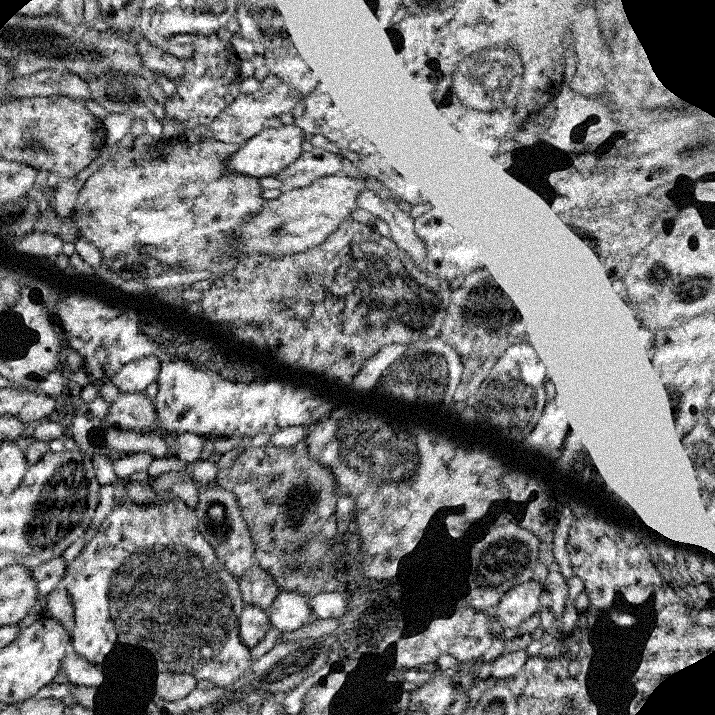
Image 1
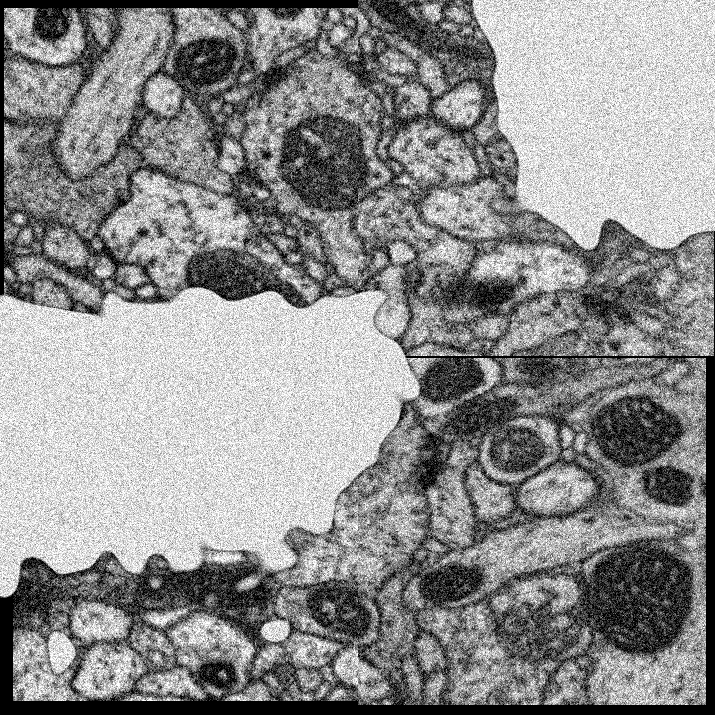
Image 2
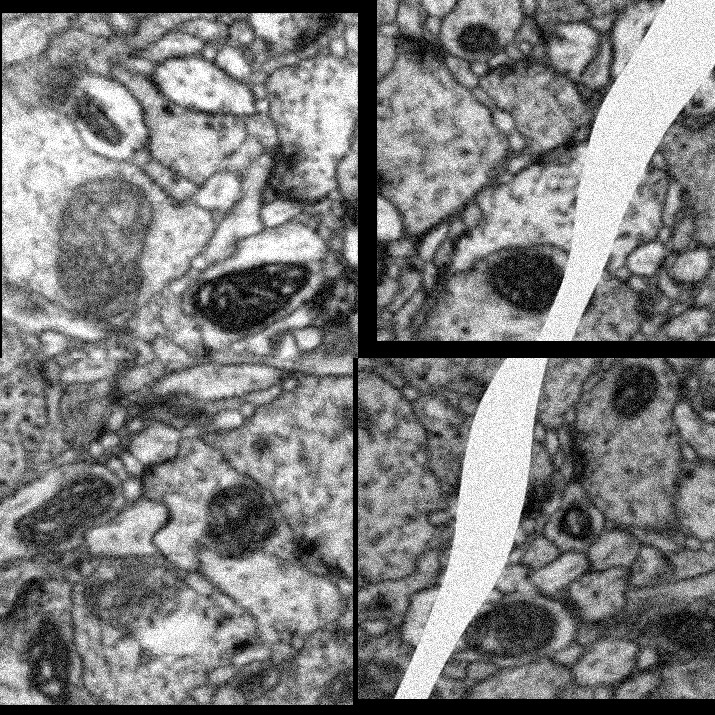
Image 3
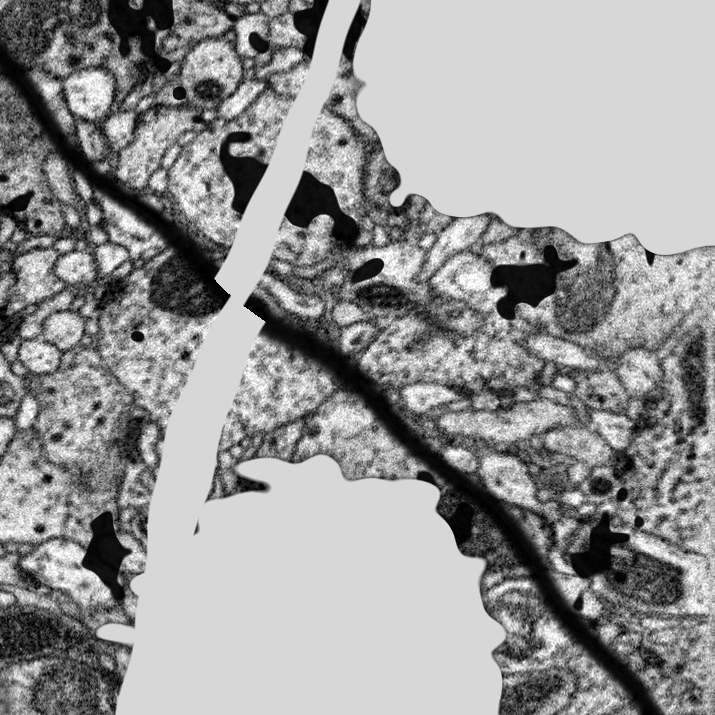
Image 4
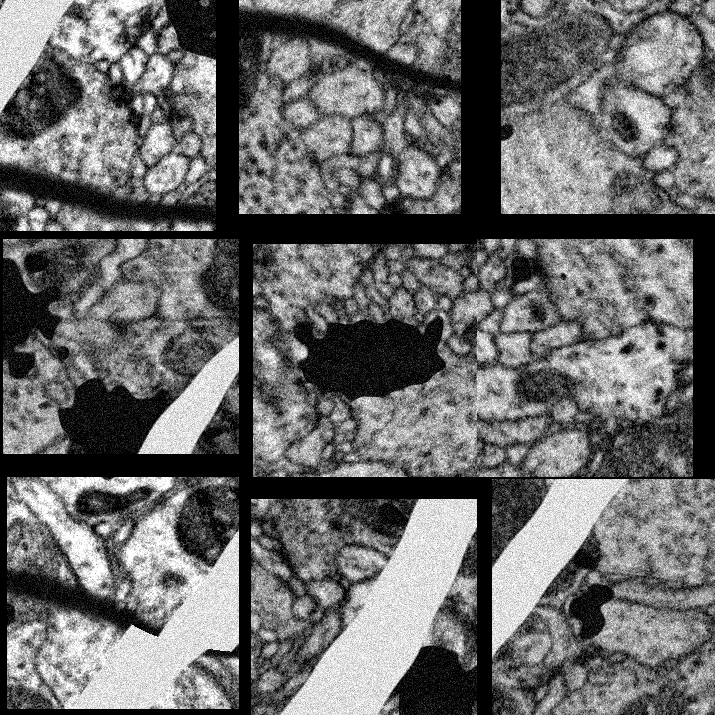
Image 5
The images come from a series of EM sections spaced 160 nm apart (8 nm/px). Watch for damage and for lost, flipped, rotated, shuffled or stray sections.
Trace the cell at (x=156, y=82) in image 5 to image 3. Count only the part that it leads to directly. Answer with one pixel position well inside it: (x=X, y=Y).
(x=693, y=266)

